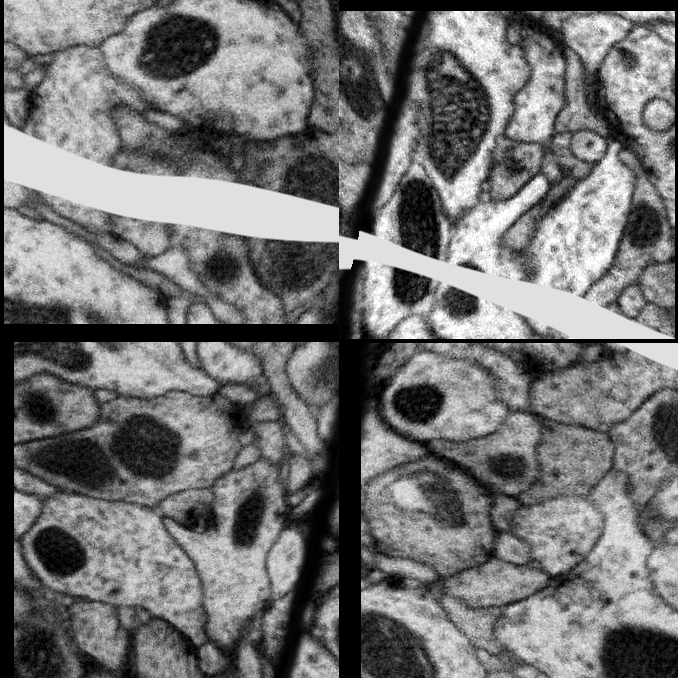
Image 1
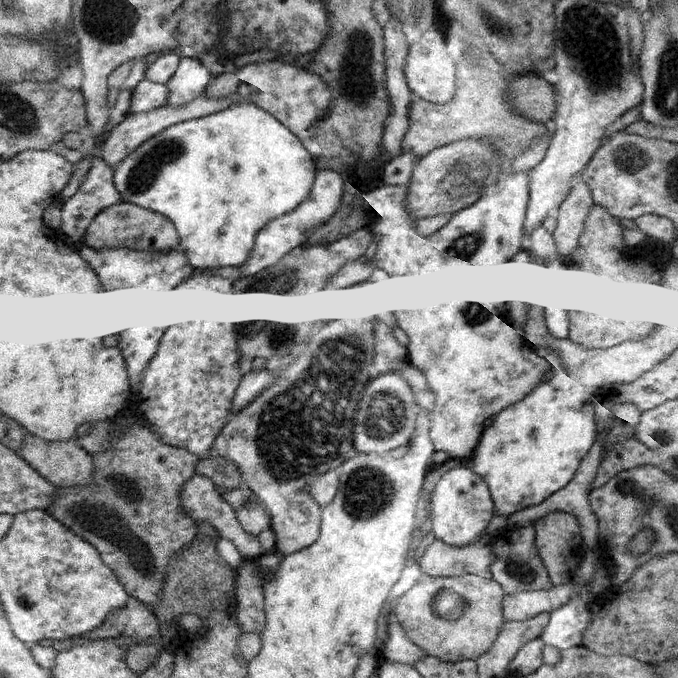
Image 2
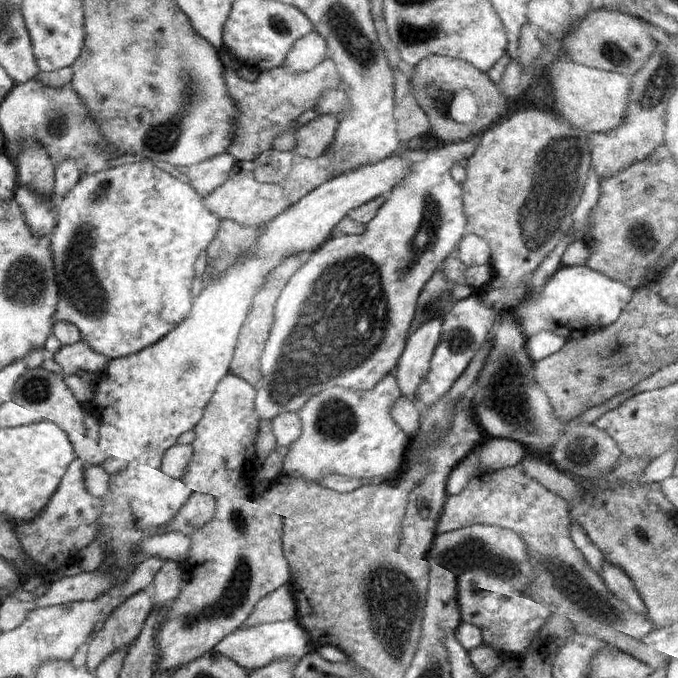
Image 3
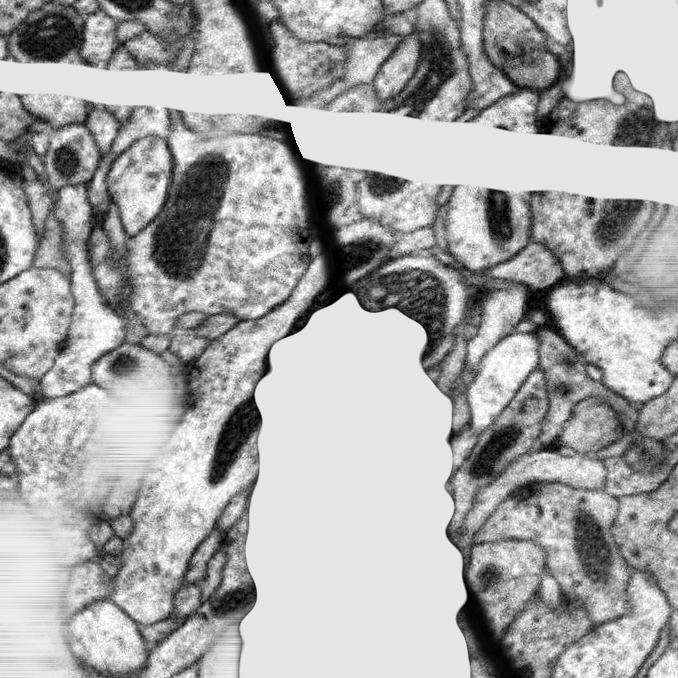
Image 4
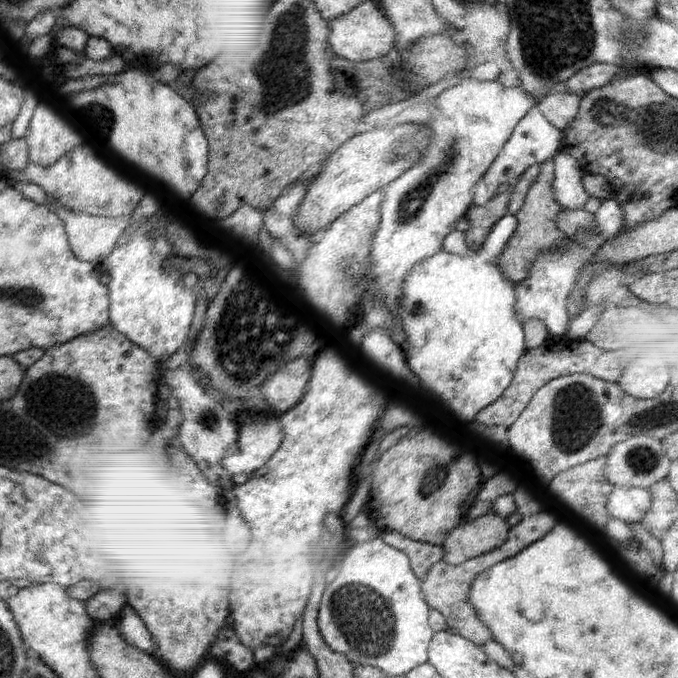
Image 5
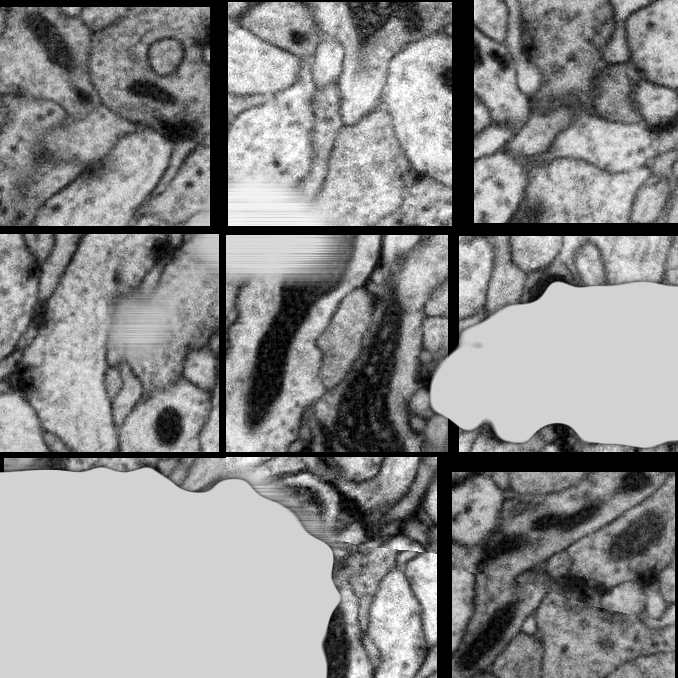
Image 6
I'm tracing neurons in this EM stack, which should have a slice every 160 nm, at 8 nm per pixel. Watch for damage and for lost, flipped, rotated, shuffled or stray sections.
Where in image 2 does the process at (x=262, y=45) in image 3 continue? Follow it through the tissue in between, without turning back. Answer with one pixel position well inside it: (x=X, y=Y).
(x=298, y=98)

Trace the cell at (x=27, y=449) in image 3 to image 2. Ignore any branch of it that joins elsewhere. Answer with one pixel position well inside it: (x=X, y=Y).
(x=54, y=581)

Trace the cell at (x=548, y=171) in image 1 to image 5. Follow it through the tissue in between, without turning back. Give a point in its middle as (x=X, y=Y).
(x=532, y=141)

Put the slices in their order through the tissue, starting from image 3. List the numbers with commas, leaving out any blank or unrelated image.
3, 4, 6, 2, 5, 1

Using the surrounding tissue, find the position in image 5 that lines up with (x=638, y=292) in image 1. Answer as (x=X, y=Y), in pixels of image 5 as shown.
(x=576, y=331)

